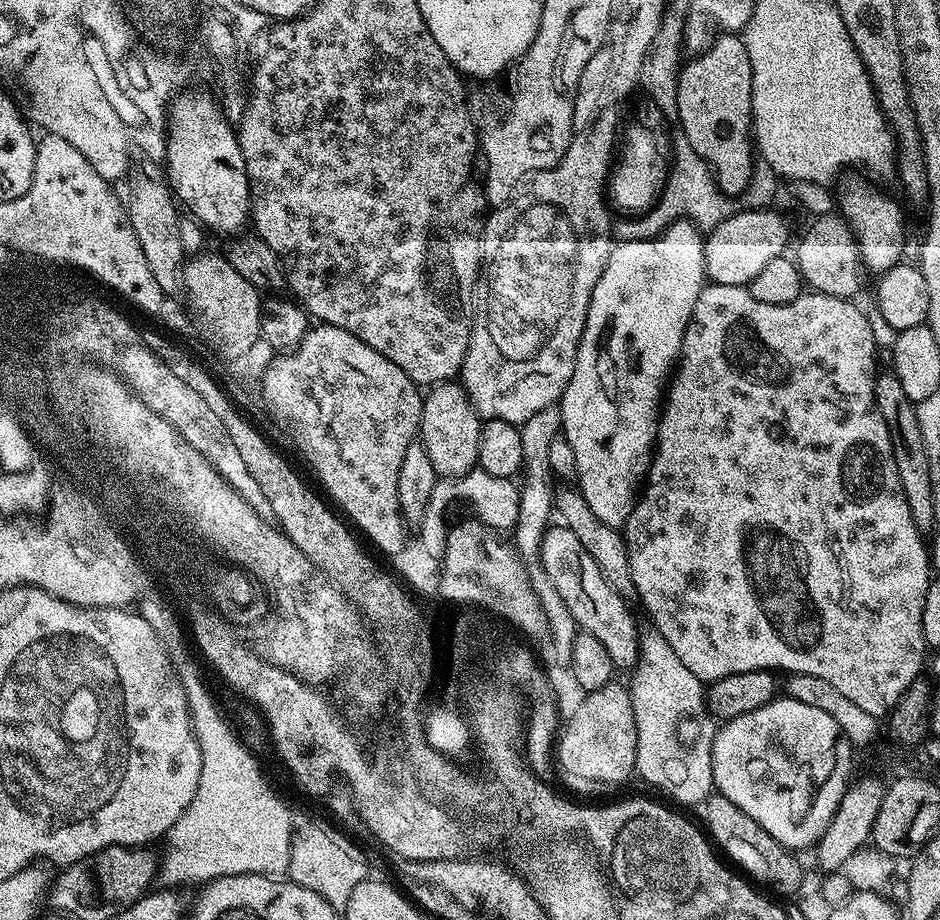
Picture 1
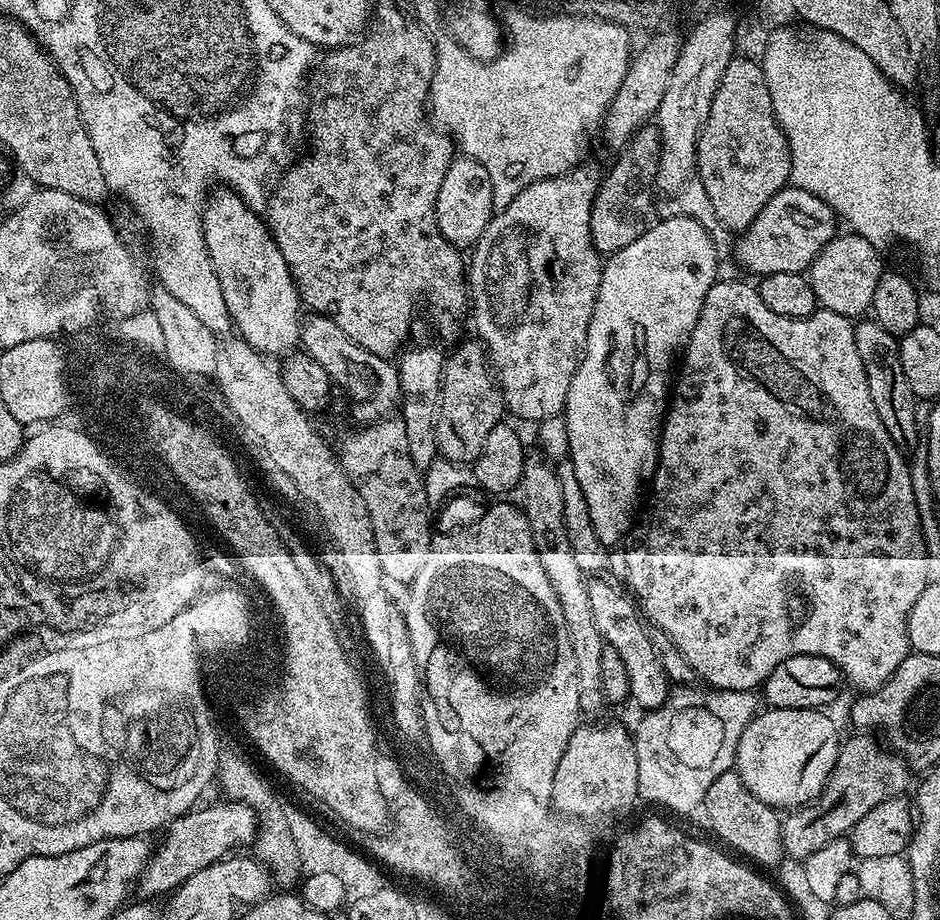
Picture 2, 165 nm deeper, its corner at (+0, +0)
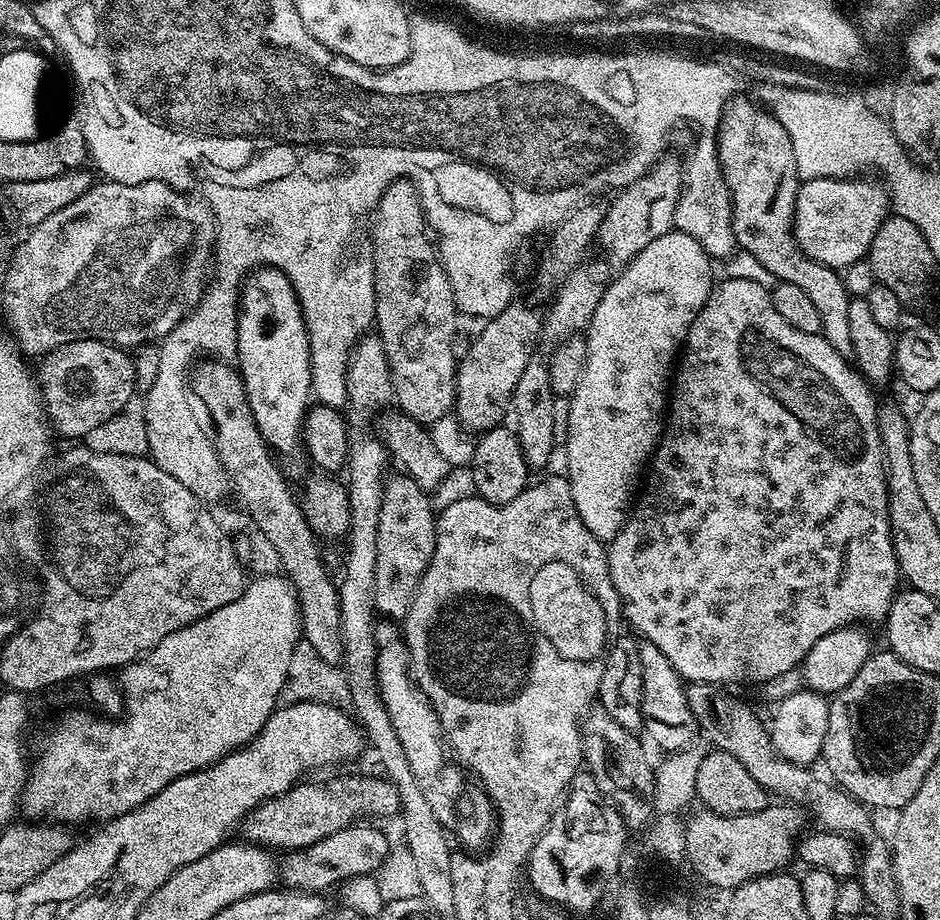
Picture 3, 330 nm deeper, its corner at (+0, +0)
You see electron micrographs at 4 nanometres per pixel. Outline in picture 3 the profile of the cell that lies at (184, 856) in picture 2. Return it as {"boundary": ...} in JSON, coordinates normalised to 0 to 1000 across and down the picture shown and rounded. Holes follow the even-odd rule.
{"boundary":[[[357,843],[346,852],[318,850],[299,865],[288,866],[273,875],[253,897],[263,916],[286,924],[324,922],[365,900],[387,893],[390,887],[417,887],[427,882],[428,871],[416,848],[400,843]]]}

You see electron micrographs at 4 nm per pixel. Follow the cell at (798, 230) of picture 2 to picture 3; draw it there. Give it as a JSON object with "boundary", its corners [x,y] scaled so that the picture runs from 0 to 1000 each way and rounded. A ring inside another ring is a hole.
{"boundary":[[[874,193],[852,199],[843,238],[843,252],[847,255],[847,266],[866,285],[877,287],[880,291],[901,293],[922,279],[934,248],[947,234],[947,218],[944,208],[931,195],[919,195],[923,193]]]}

